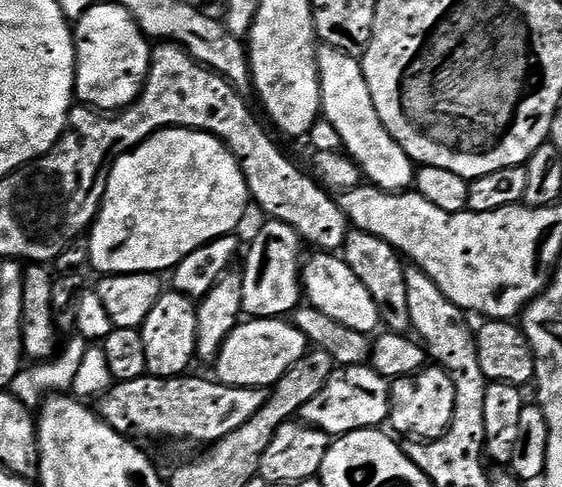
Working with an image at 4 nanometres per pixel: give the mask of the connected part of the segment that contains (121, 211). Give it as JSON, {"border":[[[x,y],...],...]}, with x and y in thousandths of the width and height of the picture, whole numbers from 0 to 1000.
{"border":[[[297,261],[294,269],[281,269],[269,277],[258,294],[247,294],[238,308],[226,310],[217,322],[210,322],[210,331],[199,341],[199,353],[192,357],[192,378],[178,435],[171,439],[171,456],[160,468],[160,480],[155,485],[158,491],[153,491],[157,540],[167,554],[178,556],[180,567],[230,565],[231,561],[260,561],[262,556],[272,561],[304,559],[306,550],[317,546],[333,524],[345,520],[345,511],[383,491],[420,478],[425,470],[425,456],[431,454],[432,439],[438,437],[443,419],[441,382],[438,380],[438,363],[431,363],[427,329],[415,322],[411,306],[406,304],[406,296],[399,287],[384,285],[365,269],[336,269],[331,261]]]}

